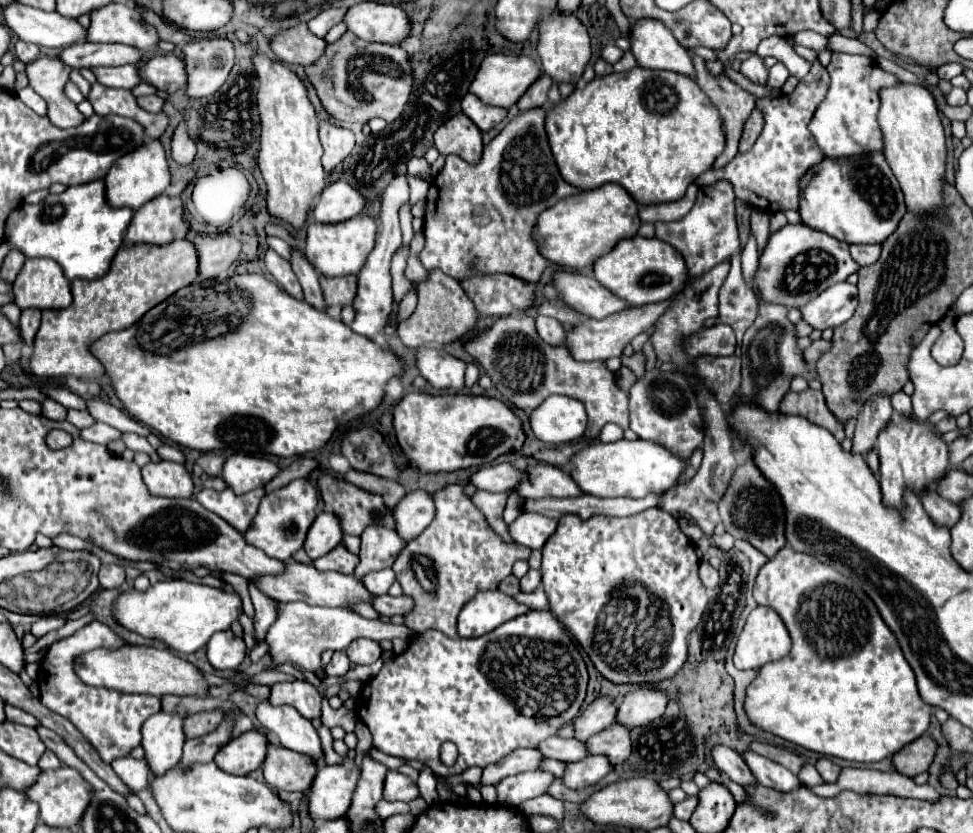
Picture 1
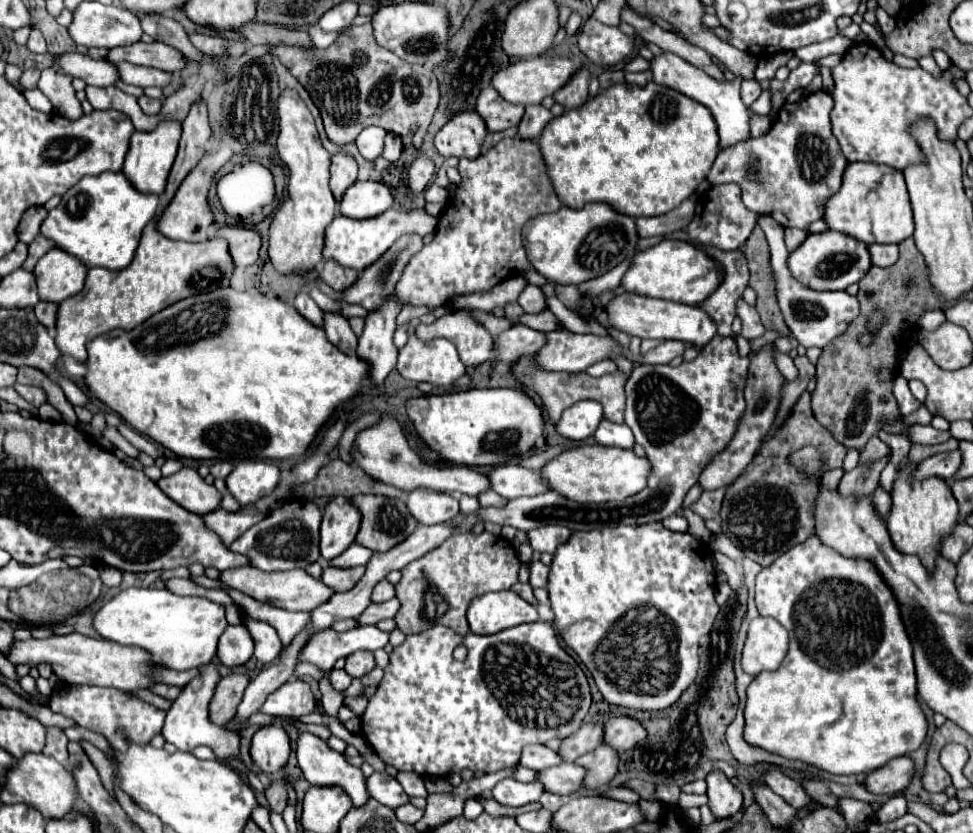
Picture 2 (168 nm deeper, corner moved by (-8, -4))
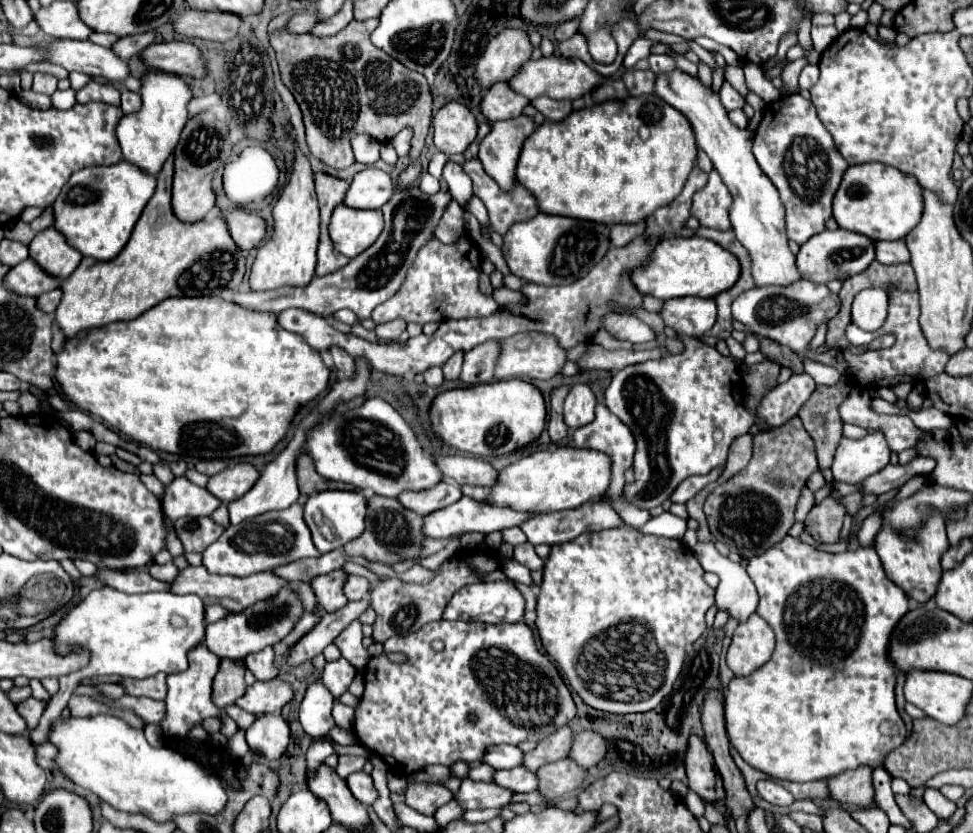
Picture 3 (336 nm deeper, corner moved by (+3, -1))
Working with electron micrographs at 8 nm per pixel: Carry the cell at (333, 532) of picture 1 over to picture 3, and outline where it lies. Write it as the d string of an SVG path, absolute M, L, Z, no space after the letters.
M321 491L309 495L305 503L305 523L313 535L313 543L321 553L329 553L333 549L341 549L345 543L357 539L365 529L365 511L367 499L365 495L355 491Z

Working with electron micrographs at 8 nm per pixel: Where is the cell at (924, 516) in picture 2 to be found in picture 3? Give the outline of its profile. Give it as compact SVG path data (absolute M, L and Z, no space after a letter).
M931 517L921 529L915 541L903 539L901 535L895 535L891 531L891 527L883 527L877 537L875 537L875 551L881 559L881 565L885 569L885 575L905 591L905 595L917 603L927 603L935 593L937 593L937 585L941 581L943 569L939 565L941 555L949 549L949 541L945 535L945 523L939 517Z

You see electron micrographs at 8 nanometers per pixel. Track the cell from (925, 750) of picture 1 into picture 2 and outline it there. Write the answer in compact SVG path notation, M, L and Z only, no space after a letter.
M910 756L894 758L886 766L874 770L866 778L866 786L874 794L894 794L900 790L906 790L916 776L916 766Z

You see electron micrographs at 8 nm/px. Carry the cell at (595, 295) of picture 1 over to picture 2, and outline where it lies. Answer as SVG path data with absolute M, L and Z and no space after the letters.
M628 292L618 294L608 302L606 314L612 328L626 332L628 336L638 336L638 338L682 340L682 342L694 342L696 346L702 348L716 334L716 324L698 306L688 306L688 304L678 304L678 302L668 302L668 300L658 300L658 298L644 298L644 296L628 294Z

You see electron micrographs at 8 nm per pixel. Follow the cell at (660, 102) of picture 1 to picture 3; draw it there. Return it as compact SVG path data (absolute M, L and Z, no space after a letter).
M655 95L629 97L627 101L605 101L591 109L573 111L559 123L545 121L523 143L517 163L517 181L537 199L541 213L563 215L603 225L641 223L655 209L671 203L685 187L695 167L695 133L687 119Z

